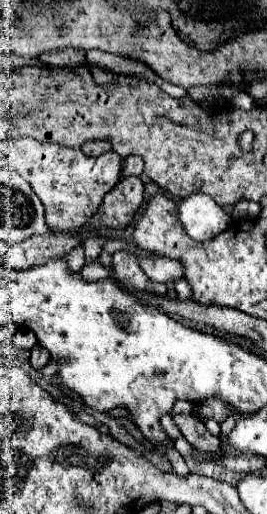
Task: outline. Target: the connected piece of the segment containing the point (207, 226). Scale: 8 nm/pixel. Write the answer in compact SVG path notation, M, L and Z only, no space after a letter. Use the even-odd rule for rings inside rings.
M193 193L175 207L177 221L183 231L195 241L215 239L231 225L231 217L205 193Z

